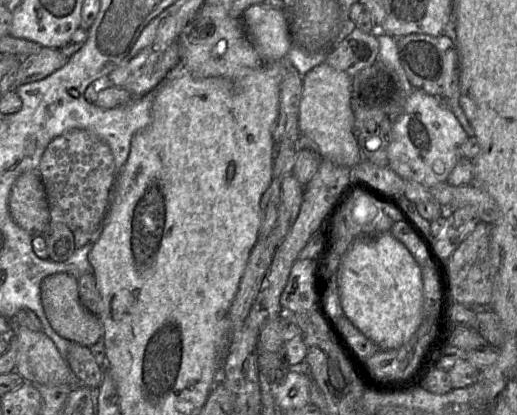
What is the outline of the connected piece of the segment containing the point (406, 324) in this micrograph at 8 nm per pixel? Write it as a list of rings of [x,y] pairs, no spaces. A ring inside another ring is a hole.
[[[390,231],[354,240],[339,265],[338,287],[345,316],[383,350],[408,342],[423,321],[421,268]]]

